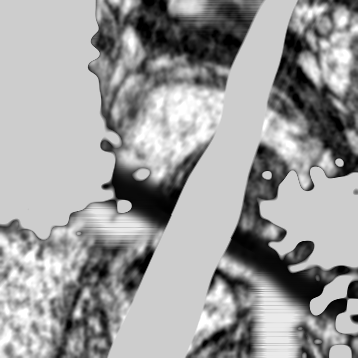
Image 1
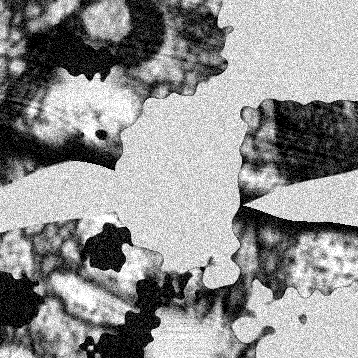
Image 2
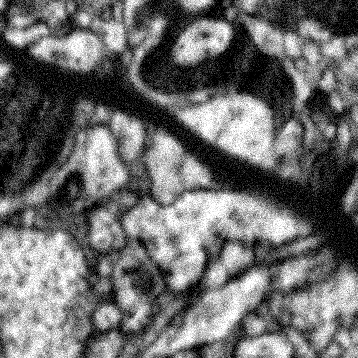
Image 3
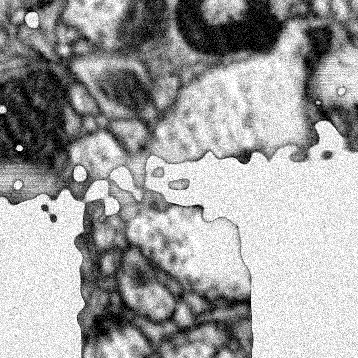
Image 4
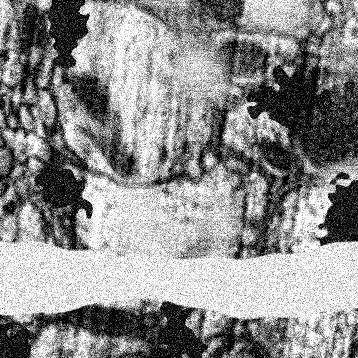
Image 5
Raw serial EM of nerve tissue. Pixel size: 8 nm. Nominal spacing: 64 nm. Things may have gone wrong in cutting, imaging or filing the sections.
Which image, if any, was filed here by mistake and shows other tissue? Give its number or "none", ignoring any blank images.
none

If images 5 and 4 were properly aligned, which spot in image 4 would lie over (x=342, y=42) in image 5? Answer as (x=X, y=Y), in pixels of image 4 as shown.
(x=15, y=50)

